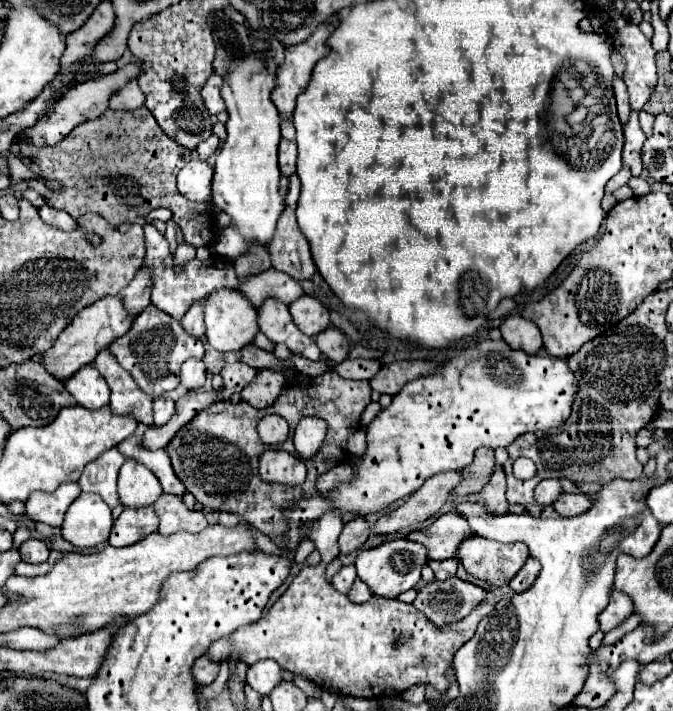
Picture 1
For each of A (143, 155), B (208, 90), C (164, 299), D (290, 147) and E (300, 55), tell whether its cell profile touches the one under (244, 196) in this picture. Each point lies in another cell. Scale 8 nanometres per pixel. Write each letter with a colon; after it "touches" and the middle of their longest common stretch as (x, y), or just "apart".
A: touches (215, 237)
B: touches (222, 95)
C: touches (223, 258)
D: touches (277, 157)
E: touches (272, 100)

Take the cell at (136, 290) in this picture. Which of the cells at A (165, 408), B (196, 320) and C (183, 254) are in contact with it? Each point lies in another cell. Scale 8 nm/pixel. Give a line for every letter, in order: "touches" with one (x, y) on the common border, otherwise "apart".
A: apart
B: apart
C: apart

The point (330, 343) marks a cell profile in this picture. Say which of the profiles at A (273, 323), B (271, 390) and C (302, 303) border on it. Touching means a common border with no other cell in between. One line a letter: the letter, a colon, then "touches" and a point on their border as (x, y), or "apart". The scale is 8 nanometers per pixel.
A: touches (318, 347)
B: apart
C: touches (322, 330)

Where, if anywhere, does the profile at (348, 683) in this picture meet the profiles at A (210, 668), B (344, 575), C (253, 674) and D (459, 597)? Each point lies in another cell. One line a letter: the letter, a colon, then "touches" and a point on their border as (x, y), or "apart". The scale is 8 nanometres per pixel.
A: touches (212, 659)
B: touches (337, 590)
C: touches (270, 659)
D: touches (452, 622)

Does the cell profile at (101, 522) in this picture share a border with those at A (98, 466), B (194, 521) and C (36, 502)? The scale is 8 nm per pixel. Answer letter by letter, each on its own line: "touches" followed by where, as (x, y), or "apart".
A: touches (100, 497)
B: apart
C: touches (68, 508)

